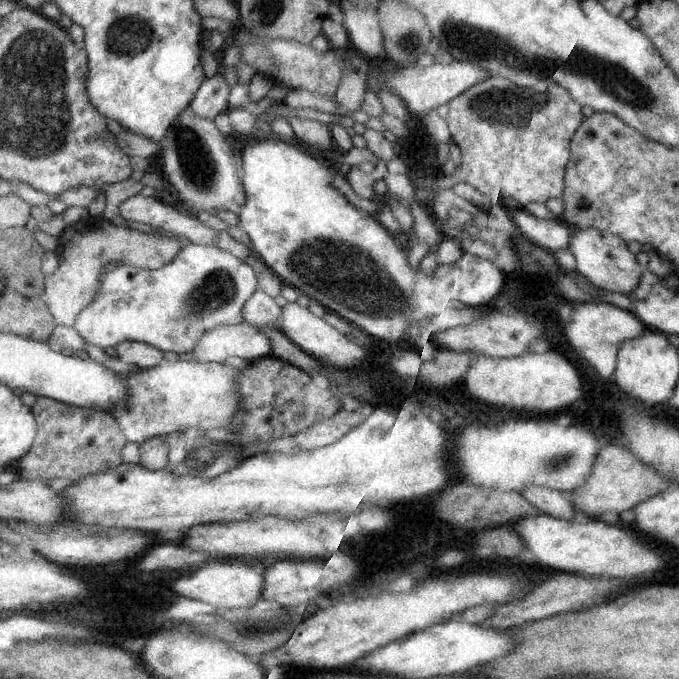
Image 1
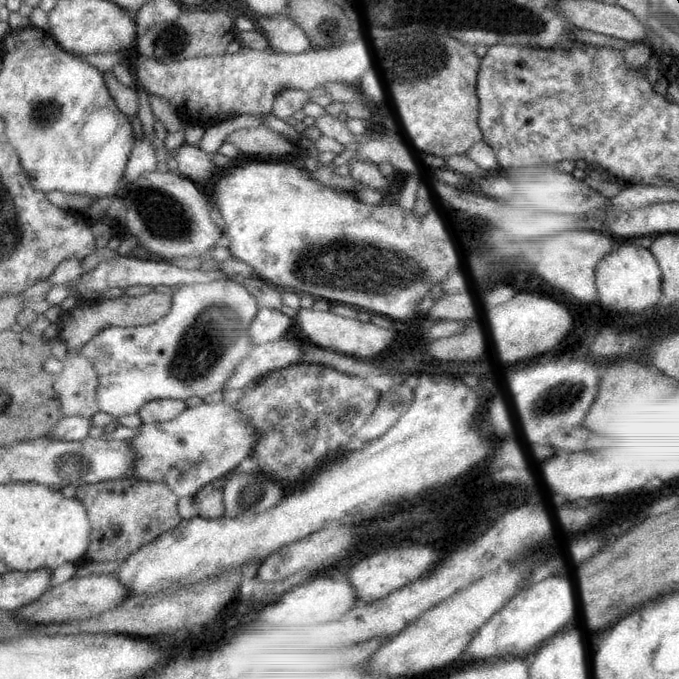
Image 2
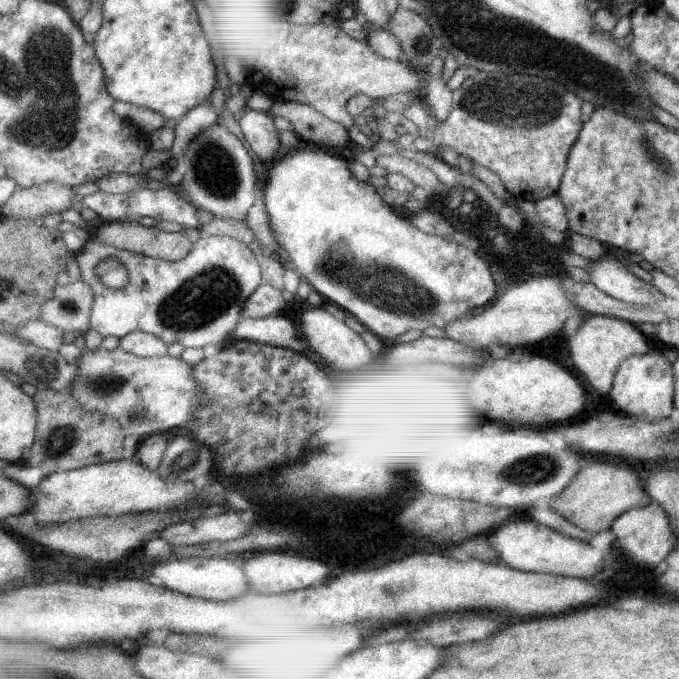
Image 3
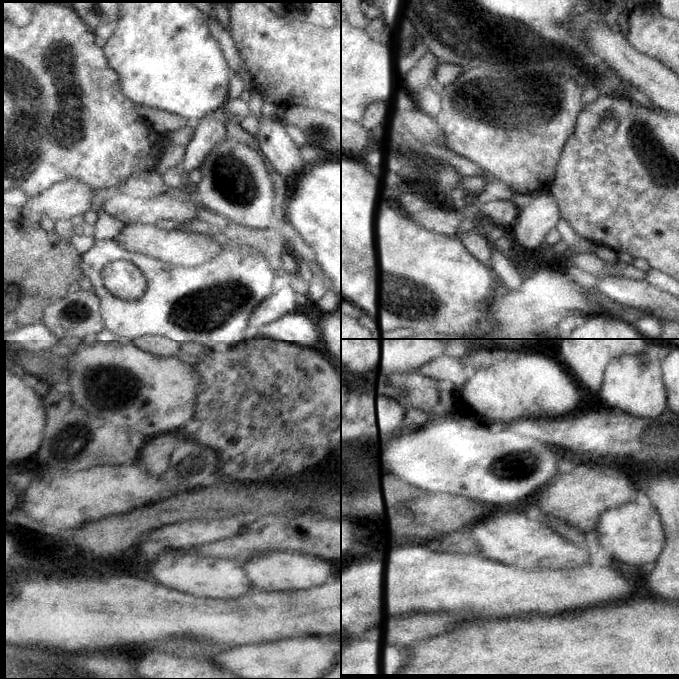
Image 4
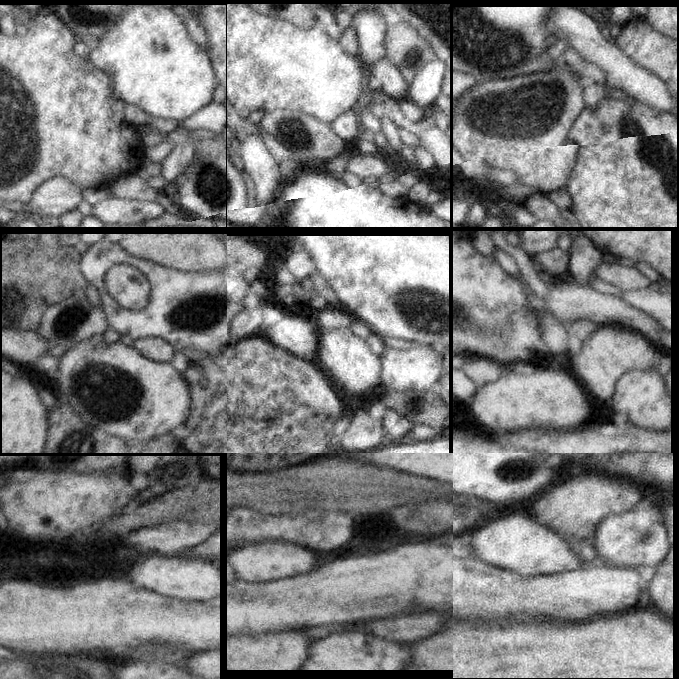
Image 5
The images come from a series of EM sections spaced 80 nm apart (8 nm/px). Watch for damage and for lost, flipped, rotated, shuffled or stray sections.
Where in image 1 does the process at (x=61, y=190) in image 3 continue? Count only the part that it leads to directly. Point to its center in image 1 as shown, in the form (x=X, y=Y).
(x=0, y=214)

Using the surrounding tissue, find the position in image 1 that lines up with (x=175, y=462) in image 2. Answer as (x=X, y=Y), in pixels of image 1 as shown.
(x=134, y=407)

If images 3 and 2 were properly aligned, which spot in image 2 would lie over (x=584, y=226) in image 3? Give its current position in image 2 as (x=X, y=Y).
(x=516, y=155)

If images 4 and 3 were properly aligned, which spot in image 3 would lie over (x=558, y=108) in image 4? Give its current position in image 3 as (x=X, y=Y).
(x=565, y=110)

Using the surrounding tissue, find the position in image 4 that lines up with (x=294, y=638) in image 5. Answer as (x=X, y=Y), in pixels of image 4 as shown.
(x=300, y=649)

